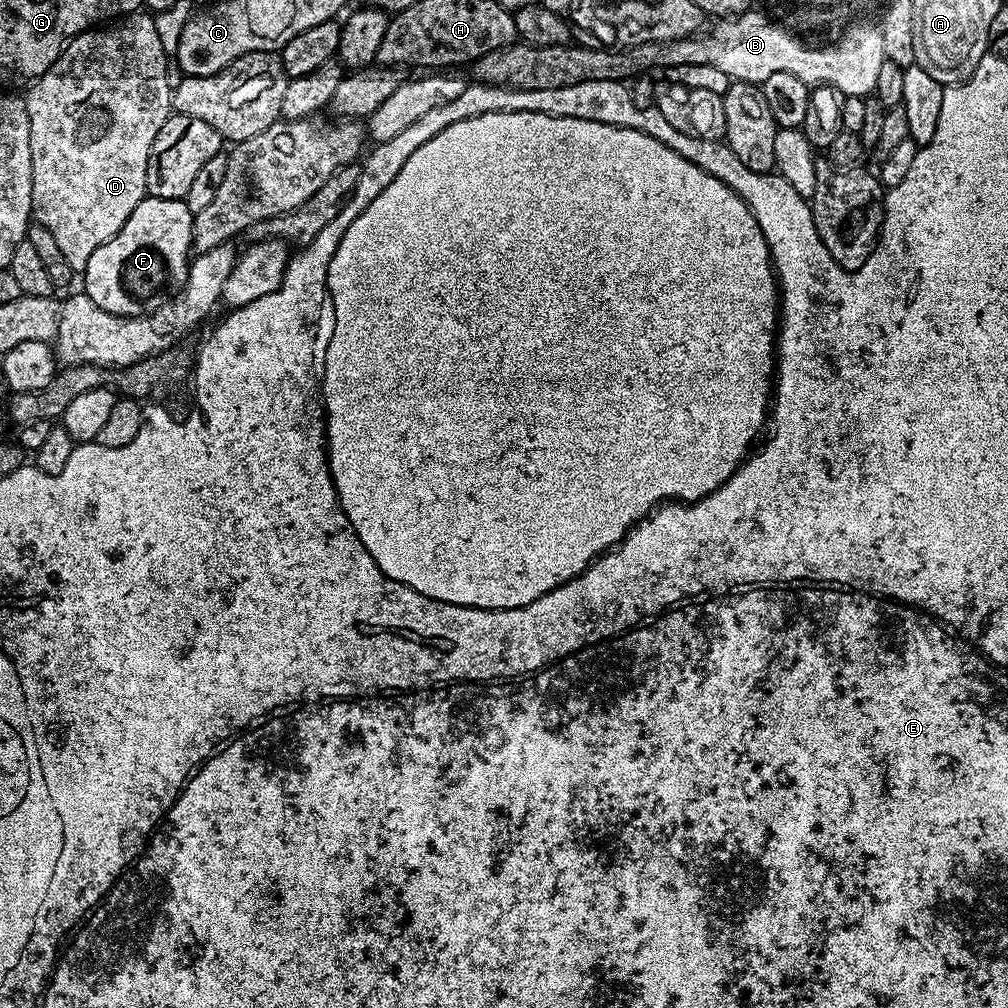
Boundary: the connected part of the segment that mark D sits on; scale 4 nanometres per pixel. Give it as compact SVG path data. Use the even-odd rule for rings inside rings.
M129 14L111 26L100 26L72 37L63 45L56 61L29 87L33 87L26 95L30 118L32 211L38 223L54 234L73 273L83 273L86 262L90 262L90 254L114 238L134 212L134 206L146 199L150 146L154 146L162 122L173 115L173 85L168 84L168 64L170 68L170 56L163 50L153 17Z

